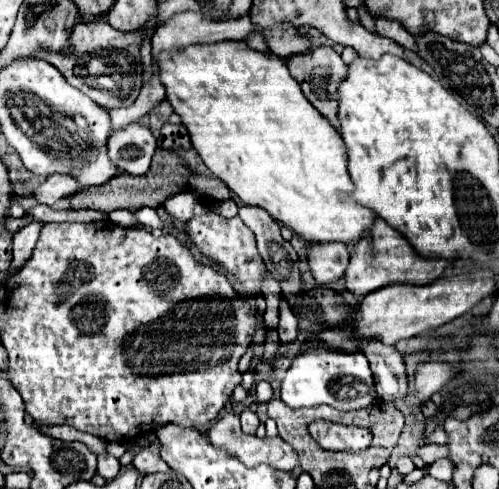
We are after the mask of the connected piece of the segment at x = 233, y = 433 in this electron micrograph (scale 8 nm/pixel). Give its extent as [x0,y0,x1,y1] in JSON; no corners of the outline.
[207,412,297,470]

